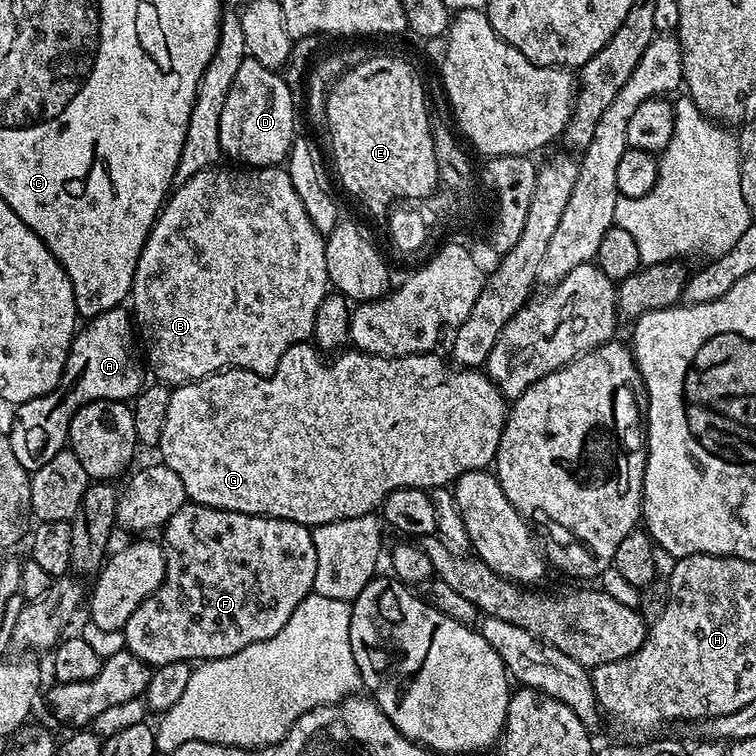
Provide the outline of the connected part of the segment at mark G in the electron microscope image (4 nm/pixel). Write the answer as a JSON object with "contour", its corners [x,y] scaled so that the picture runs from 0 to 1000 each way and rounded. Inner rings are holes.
{"contour":[[[403,452],[384,458],[384,463],[378,463],[378,468],[373,468],[373,474],[368,479],[368,484],[362,489],[362,495],[356,497],[343,497],[335,492],[328,492],[324,487],[303,487],[294,492],[283,492],[279,497],[269,497],[266,503],[253,503],[249,508],[241,508],[228,513],[228,525],[225,526],[225,538],[220,542],[220,563],[214,563],[214,579],[209,589],[210,607],[220,616],[225,616],[225,622],[230,622],[230,627],[235,627],[235,632],[241,632],[241,643],[246,643],[246,653],[250,663],[267,669],[278,669],[279,672],[292,672],[294,675],[304,675],[306,677],[319,677],[320,680],[331,680],[332,683],[356,683],[357,685],[373,685],[374,688],[388,688],[396,693],[417,696],[429,692],[447,690],[448,687],[474,685],[479,681],[493,680],[507,668],[508,661],[521,648],[528,646],[560,646],[570,648],[573,646],[594,644],[607,630],[618,624],[628,624],[640,622],[655,610],[656,597],[659,595],[659,585],[667,573],[667,561],[672,556],[673,530],[661,520],[659,511],[639,491],[627,487],[610,487],[599,484],[591,475],[587,476],[582,471],[577,471],[575,464],[557,466],[553,471],[496,471],[488,466],[475,463],[464,463],[466,466],[451,464],[446,476],[439,476],[433,481],[427,476],[425,467],[421,464],[418,455]]]}

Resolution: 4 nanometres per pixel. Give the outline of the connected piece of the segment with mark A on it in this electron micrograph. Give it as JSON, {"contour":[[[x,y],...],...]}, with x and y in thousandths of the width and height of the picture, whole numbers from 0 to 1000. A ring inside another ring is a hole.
{"contour":[[[168,406],[147,407],[120,419],[95,447],[79,509],[58,524],[25,536],[16,556],[15,581],[29,601],[38,627],[49,624],[71,601],[86,597],[98,548],[122,529],[173,530],[185,520],[185,481],[175,462],[177,423]]]}

